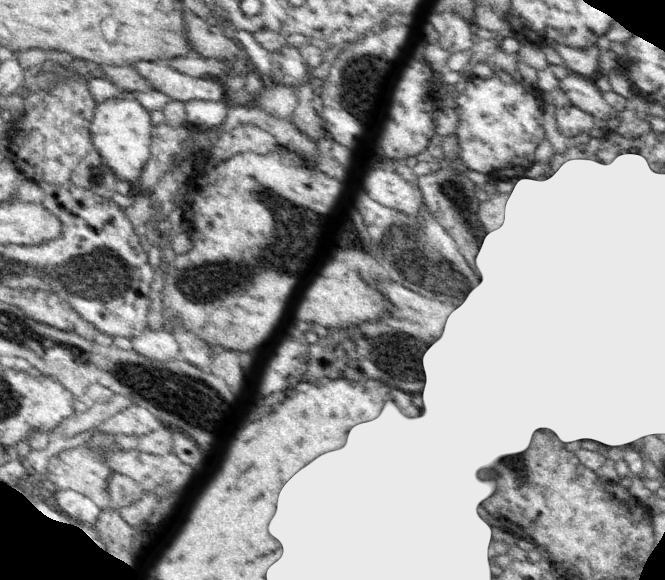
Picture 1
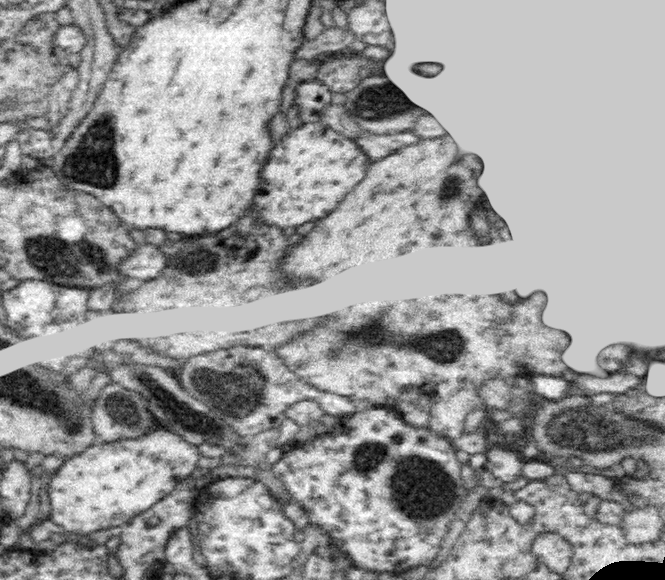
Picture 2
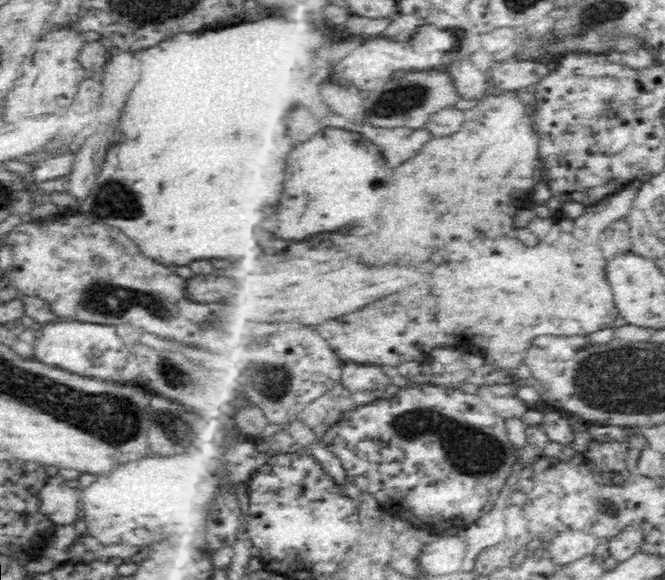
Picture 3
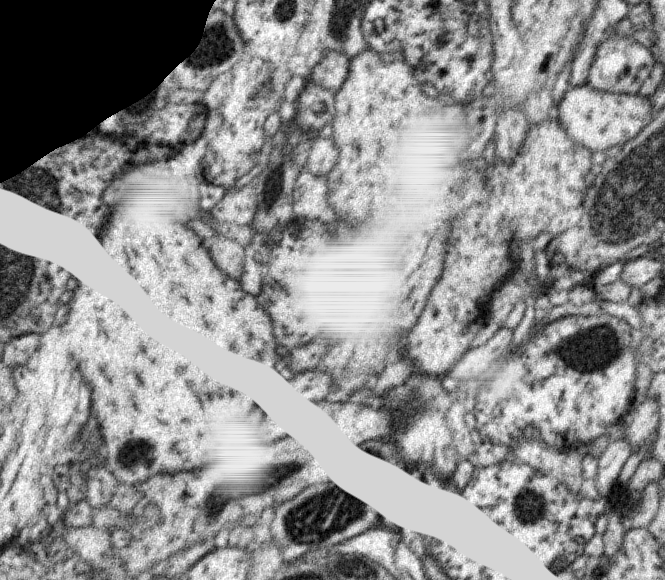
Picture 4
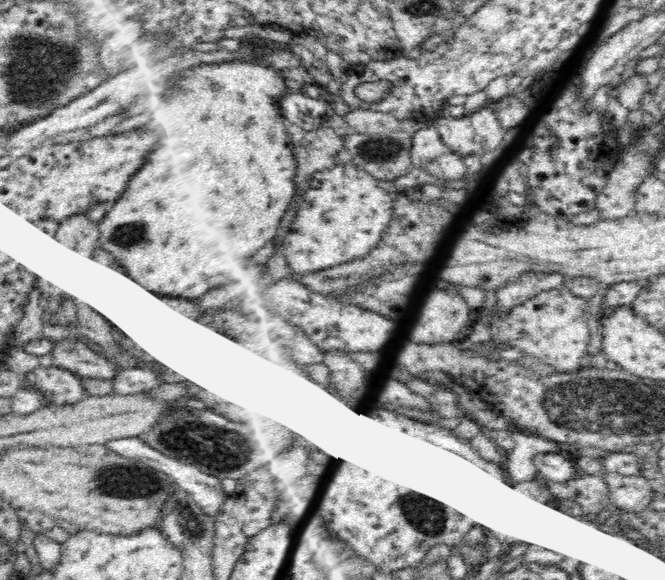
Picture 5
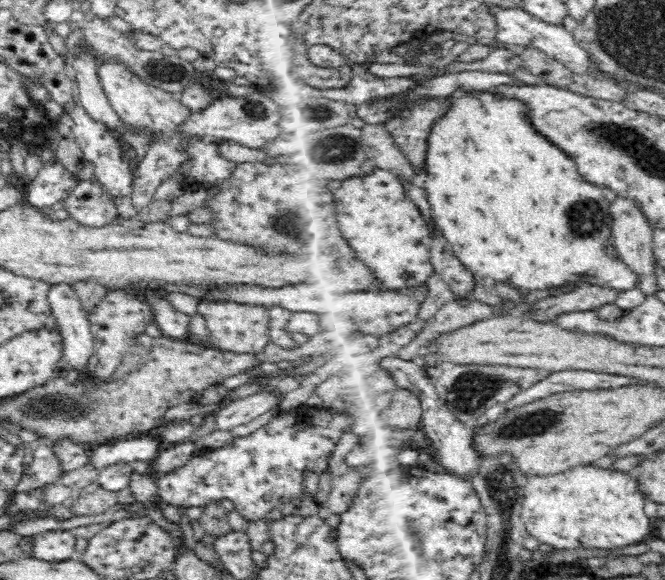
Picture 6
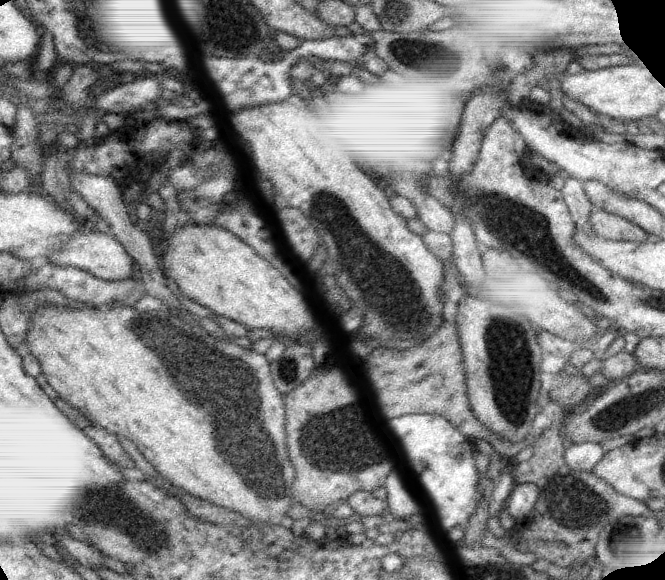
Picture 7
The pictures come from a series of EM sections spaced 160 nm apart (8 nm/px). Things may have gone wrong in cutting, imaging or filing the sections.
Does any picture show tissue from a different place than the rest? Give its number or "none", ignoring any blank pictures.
7

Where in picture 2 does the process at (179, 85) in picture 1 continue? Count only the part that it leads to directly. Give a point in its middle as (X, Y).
(591, 384)

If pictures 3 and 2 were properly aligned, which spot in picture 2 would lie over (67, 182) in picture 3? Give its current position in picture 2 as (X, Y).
(46, 150)

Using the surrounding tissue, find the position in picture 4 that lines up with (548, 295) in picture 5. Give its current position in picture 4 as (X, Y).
(525, 152)

